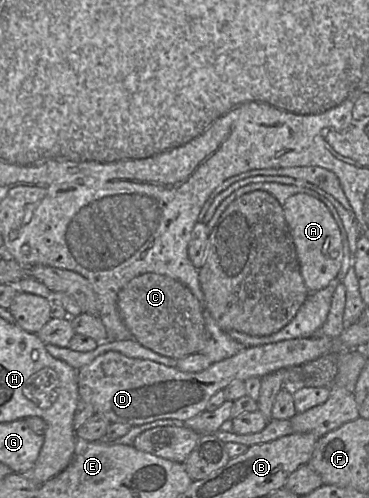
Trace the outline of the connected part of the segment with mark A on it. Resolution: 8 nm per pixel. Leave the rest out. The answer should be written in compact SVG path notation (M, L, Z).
M293 194L282 207L307 289L315 292L326 287L336 278L343 259L342 240L337 223L325 204L309 194Z

